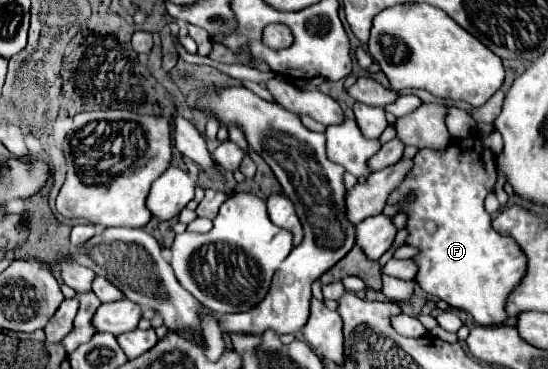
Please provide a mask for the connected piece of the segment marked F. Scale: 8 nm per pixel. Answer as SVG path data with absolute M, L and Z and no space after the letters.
M484 136L468 137L463 140L452 139L448 148L434 150L422 148L412 160L412 170L406 174L404 182L388 196L390 206L398 206L400 212L408 216L406 230L408 238L406 244L418 248L420 252L412 258L418 266L416 282L424 292L430 296L438 296L440 300L448 302L450 308L460 308L470 312L478 324L500 324L506 318L504 302L510 294L512 286L520 282L524 276L526 260L520 254L520 248L512 238L498 234L492 224L490 216L484 210L484 198L494 192L498 174L496 174L496 156L484 146Z

